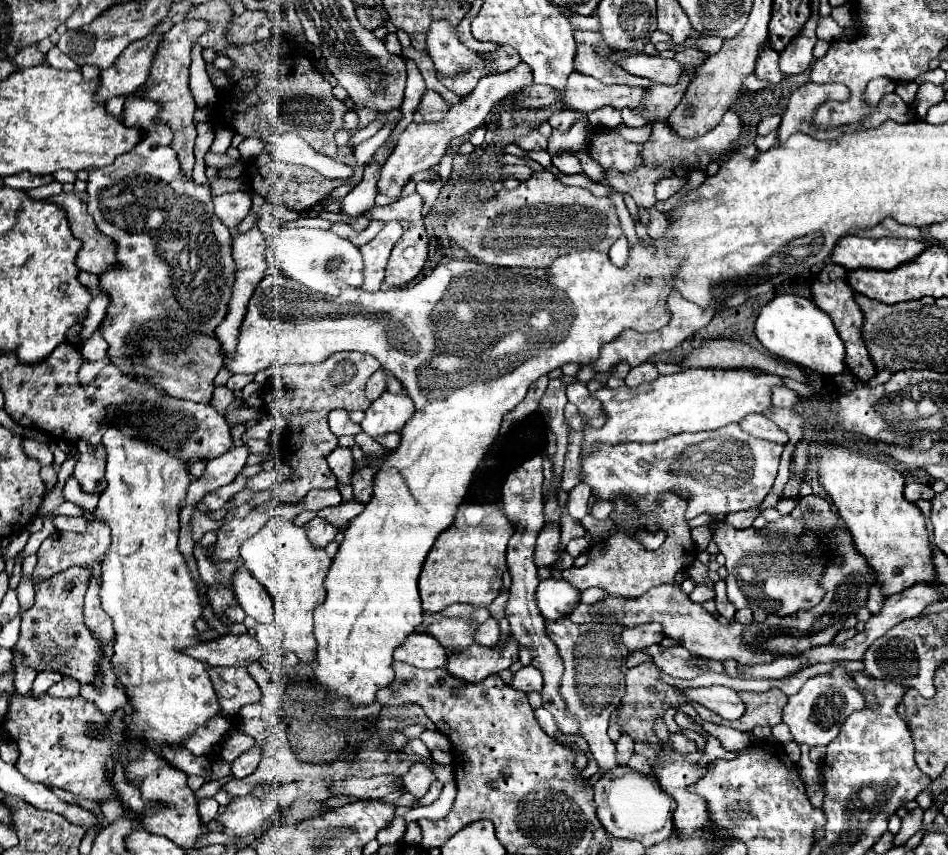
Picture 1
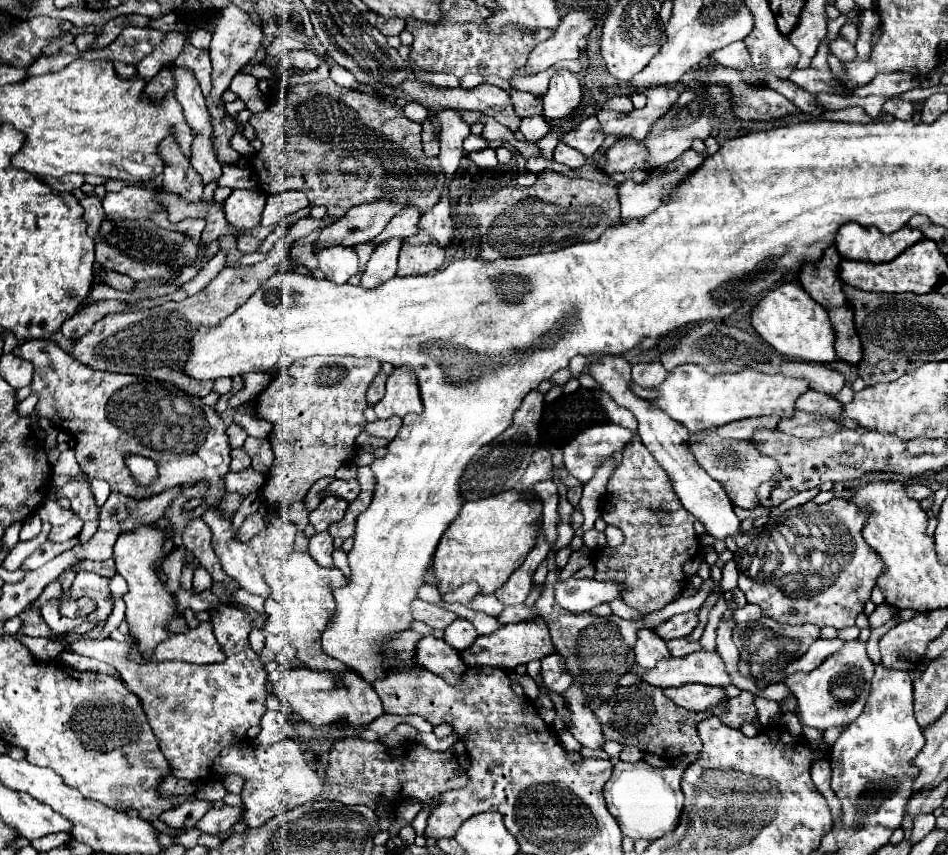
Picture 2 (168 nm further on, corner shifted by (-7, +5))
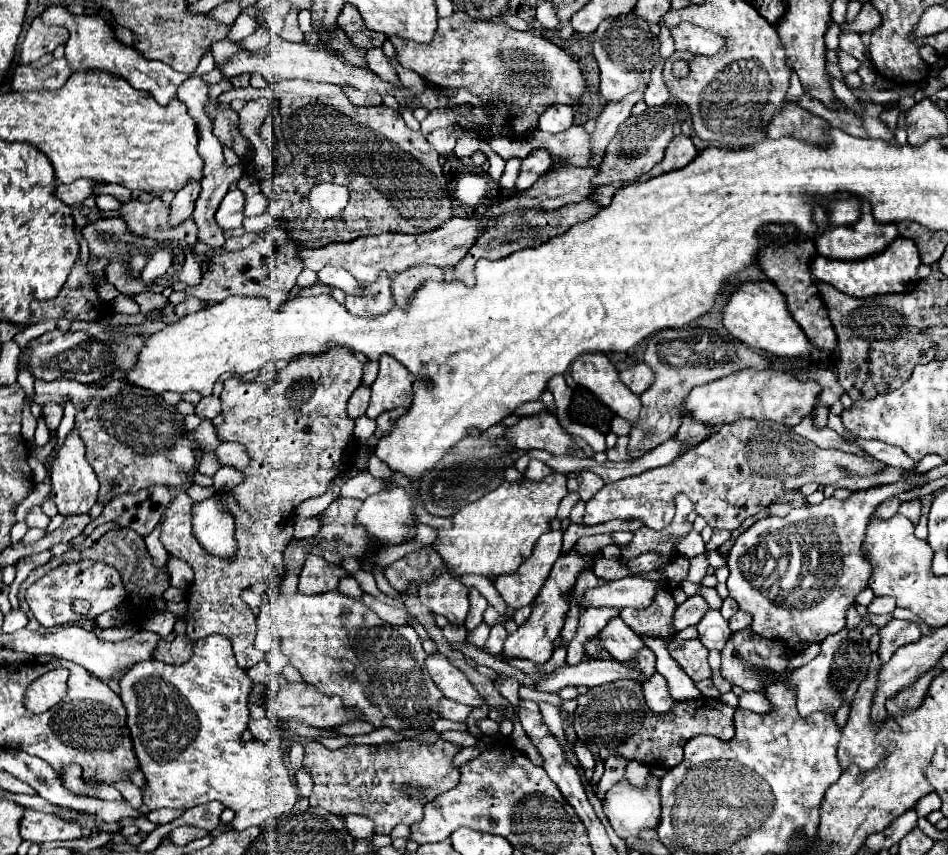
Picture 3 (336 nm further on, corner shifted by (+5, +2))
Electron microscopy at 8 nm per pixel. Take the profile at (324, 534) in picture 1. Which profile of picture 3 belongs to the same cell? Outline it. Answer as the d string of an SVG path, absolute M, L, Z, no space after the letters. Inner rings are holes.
M309 554L299 576L299 592L301 594L321 594L329 590L337 590L339 580L345 578L347 572L343 568L333 568L321 556Z

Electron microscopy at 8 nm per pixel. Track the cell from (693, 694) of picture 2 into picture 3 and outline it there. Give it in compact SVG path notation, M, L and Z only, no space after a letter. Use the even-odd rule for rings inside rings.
M657 672L643 684L643 696L645 696L647 706L657 714L669 712L669 708L675 704L675 700L671 698L671 694L667 690L665 678Z

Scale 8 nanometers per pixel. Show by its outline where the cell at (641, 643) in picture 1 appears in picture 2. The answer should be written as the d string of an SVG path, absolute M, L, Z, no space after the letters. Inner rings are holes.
M689 611L689 613L683 613L683 615L675 615L667 621L663 621L661 625L657 625L657 635L665 641L679 639L679 637L689 635L695 629L695 625L697 625L697 613Z

